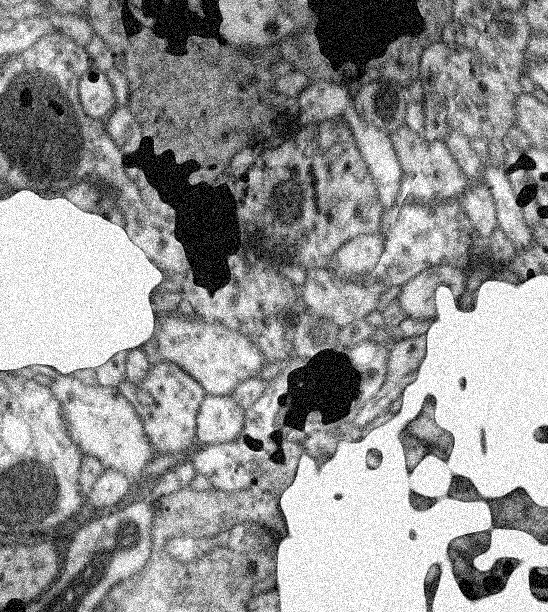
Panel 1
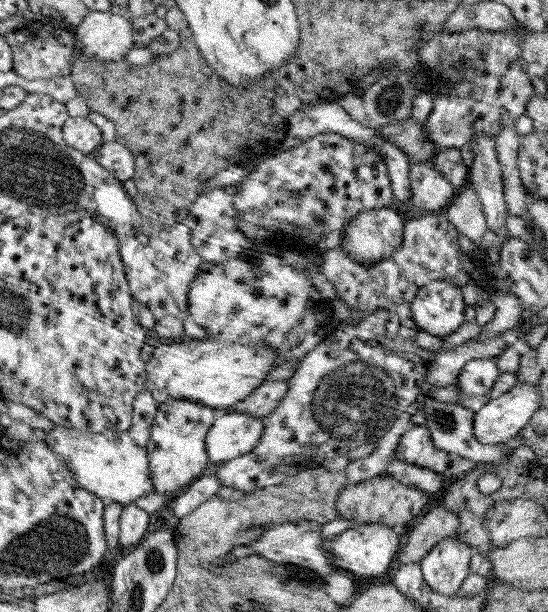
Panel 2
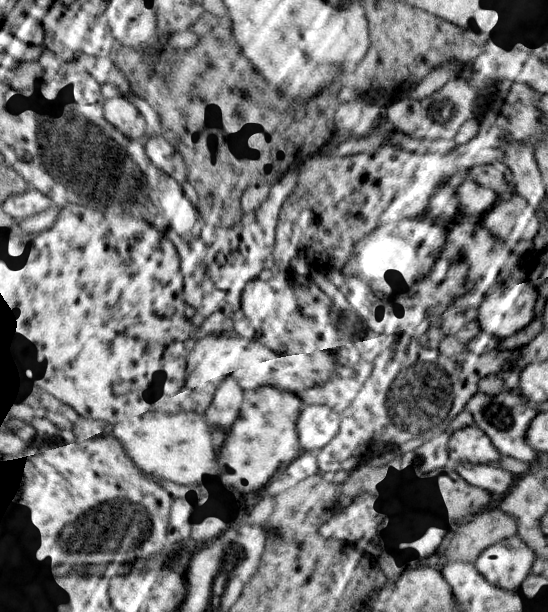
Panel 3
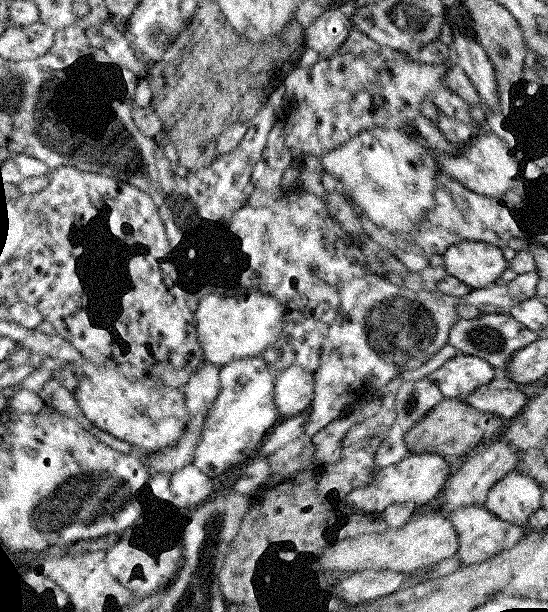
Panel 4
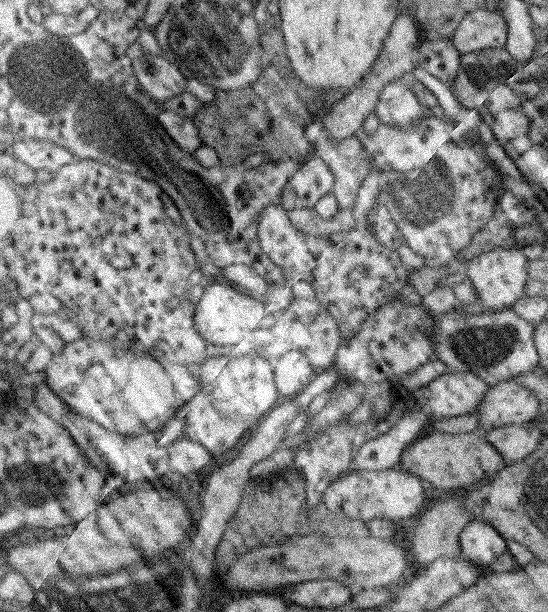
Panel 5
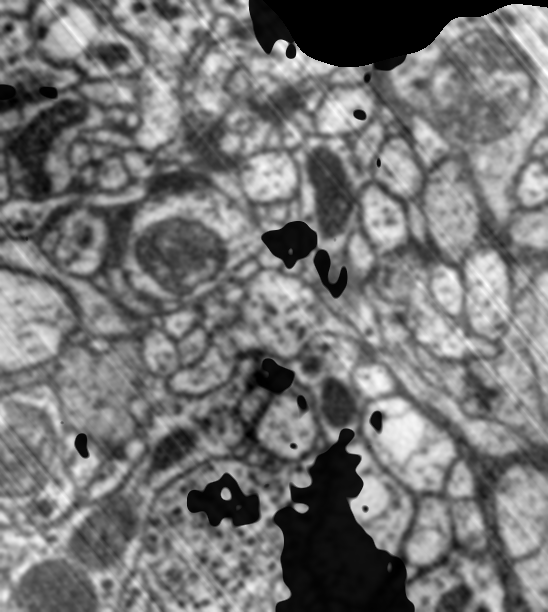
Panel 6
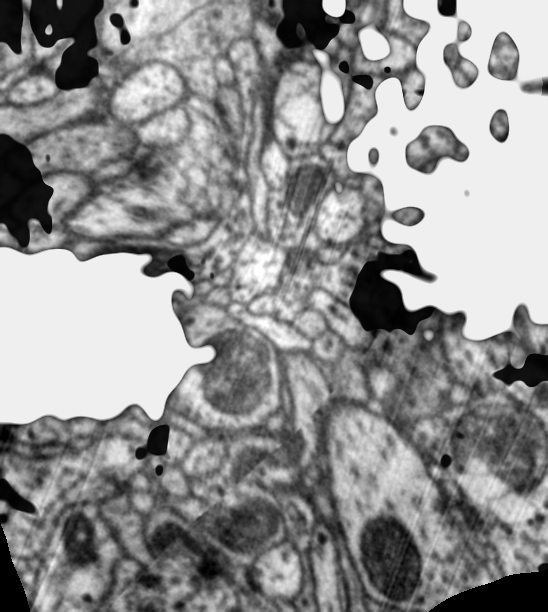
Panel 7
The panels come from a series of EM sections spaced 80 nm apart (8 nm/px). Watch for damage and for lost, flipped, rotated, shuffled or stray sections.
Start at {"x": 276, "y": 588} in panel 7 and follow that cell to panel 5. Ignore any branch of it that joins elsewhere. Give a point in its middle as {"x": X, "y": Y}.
{"x": 487, "y": 29}

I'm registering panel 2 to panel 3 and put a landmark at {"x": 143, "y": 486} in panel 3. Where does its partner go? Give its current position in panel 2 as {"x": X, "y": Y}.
{"x": 77, "y": 503}

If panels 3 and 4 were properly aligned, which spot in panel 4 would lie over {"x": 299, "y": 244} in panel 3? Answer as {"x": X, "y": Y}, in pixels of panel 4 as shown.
{"x": 289, "y": 153}

